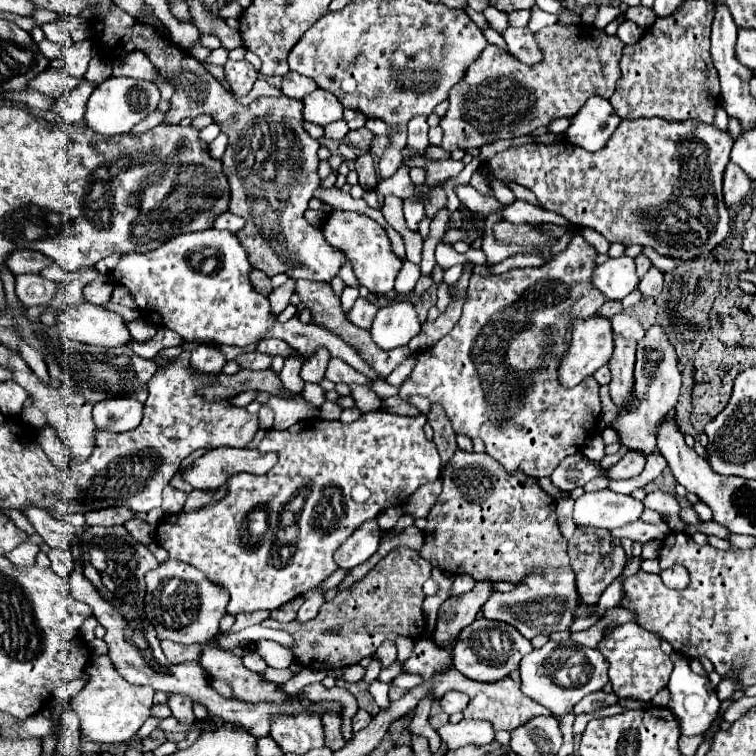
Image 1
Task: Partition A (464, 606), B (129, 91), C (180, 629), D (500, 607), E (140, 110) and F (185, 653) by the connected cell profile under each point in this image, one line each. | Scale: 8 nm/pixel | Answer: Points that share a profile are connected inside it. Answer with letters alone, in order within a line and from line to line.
A
B E
C
D
F

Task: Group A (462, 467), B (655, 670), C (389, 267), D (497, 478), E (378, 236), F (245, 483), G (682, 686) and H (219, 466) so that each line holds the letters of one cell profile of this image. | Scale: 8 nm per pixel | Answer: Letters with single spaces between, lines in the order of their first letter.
A D
B
C E
F
G
H

